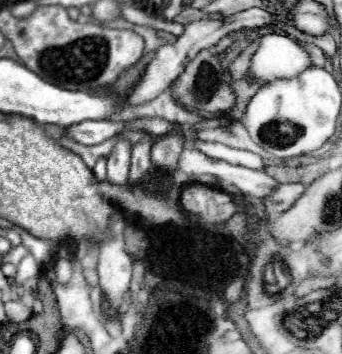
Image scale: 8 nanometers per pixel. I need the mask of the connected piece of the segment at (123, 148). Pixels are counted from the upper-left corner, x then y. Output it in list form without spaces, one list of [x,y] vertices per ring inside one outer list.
[[[119,141],[109,159],[107,159],[107,181],[113,185],[127,185],[129,175],[129,157],[131,157],[131,145],[127,141]]]

